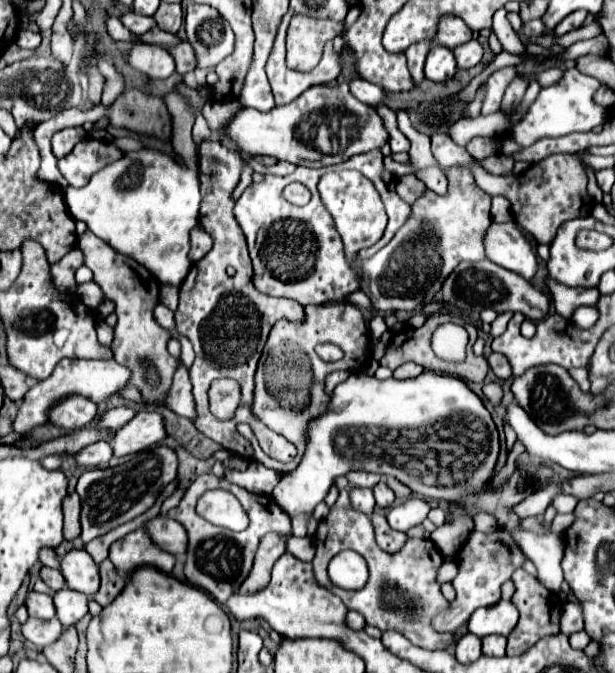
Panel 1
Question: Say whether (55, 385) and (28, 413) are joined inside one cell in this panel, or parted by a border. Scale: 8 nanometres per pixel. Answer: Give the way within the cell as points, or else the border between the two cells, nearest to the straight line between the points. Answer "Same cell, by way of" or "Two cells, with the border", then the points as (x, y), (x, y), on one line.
Same cell, by way of (41, 400)

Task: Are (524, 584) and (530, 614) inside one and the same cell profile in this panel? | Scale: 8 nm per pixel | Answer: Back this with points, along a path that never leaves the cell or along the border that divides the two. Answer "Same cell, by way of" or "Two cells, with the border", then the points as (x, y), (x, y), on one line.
Same cell, by way of (519, 604)

